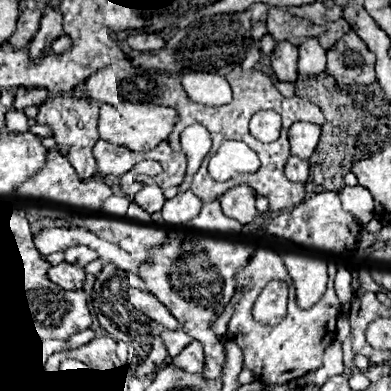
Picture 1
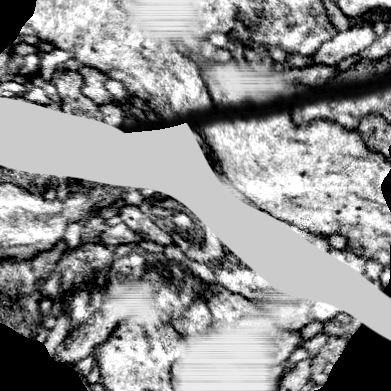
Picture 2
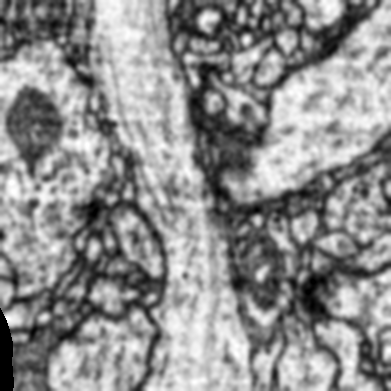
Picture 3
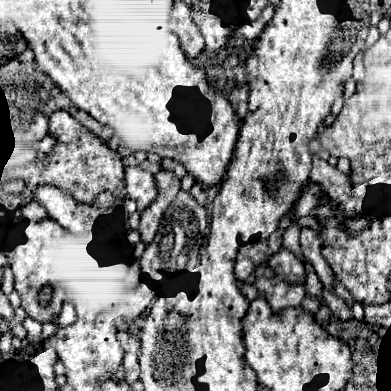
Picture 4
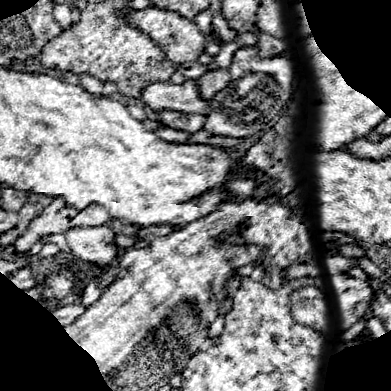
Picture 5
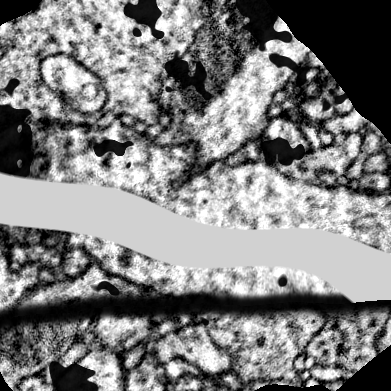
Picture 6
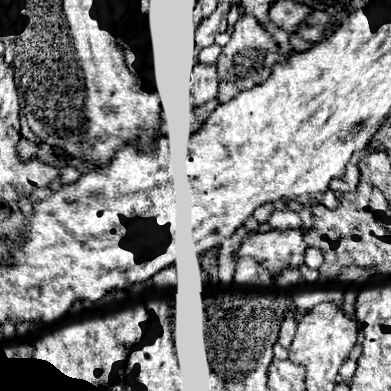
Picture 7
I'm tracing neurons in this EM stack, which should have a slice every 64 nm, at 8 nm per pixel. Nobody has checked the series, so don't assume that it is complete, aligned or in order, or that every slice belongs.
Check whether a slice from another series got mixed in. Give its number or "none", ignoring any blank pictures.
1

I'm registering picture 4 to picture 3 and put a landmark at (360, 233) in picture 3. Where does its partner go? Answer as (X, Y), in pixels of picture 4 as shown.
(83, 186)

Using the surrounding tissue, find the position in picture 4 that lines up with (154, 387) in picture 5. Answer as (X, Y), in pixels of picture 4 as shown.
(369, 12)

